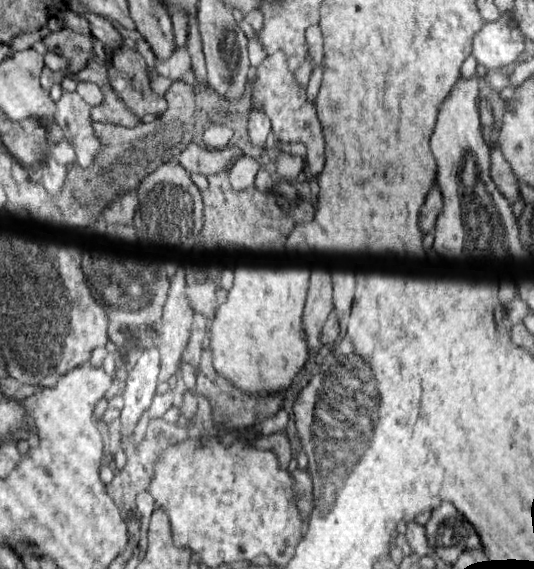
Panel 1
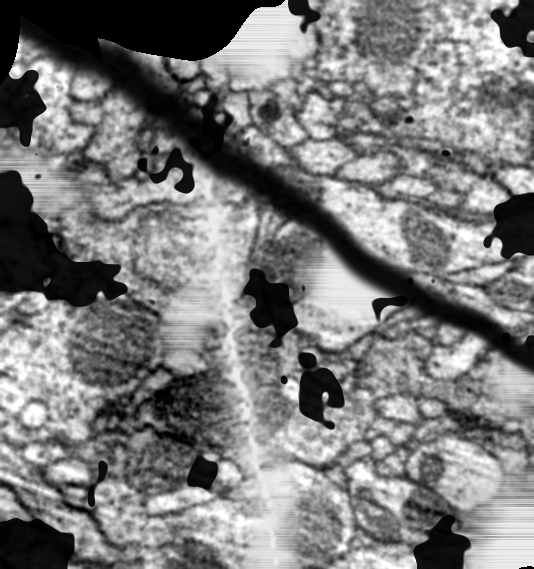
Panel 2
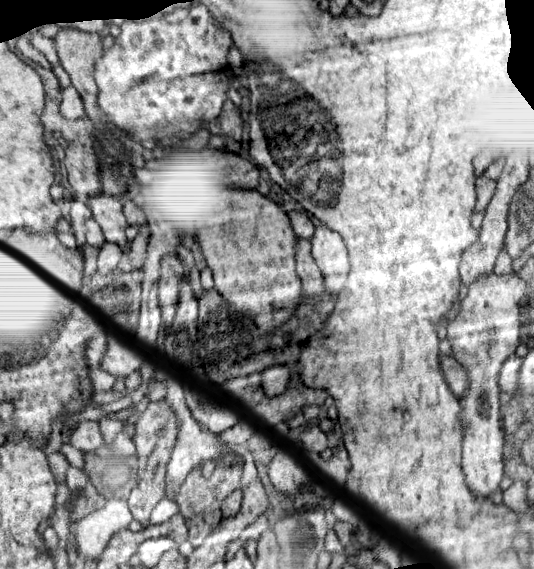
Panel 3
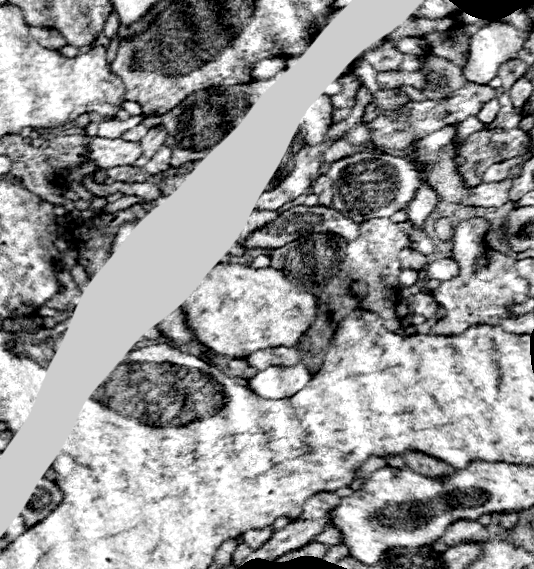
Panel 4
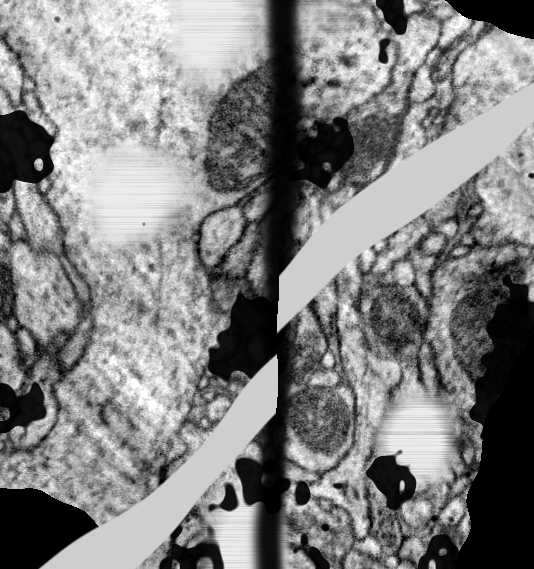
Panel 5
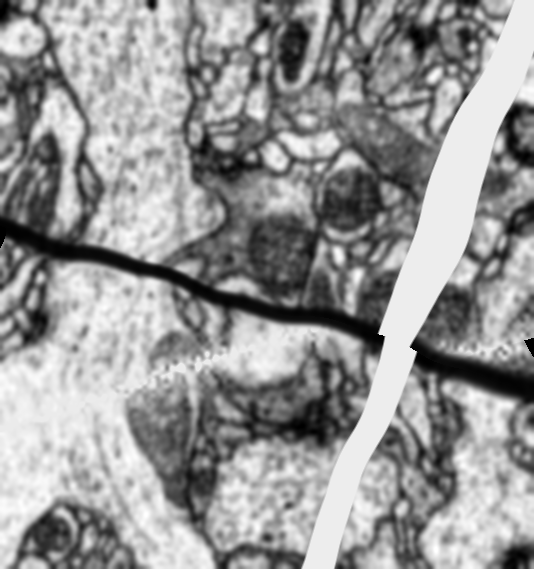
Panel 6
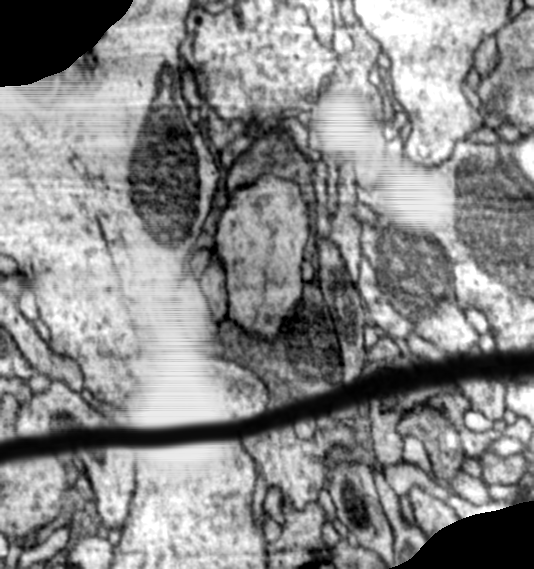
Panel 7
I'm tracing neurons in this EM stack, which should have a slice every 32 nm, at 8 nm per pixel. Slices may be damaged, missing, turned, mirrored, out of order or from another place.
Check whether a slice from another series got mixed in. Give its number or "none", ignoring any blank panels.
2

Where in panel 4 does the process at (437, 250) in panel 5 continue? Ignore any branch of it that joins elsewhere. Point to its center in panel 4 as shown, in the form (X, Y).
(137, 133)

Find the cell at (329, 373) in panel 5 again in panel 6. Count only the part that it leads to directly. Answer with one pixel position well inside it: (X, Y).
(360, 250)

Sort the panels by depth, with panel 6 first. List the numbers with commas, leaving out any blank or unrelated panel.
6, 1, 7, 4, 3, 5

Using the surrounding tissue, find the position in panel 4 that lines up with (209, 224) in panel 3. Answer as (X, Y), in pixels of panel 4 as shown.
(219, 283)

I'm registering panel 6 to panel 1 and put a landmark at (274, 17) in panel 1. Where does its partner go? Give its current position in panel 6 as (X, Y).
(240, 10)

